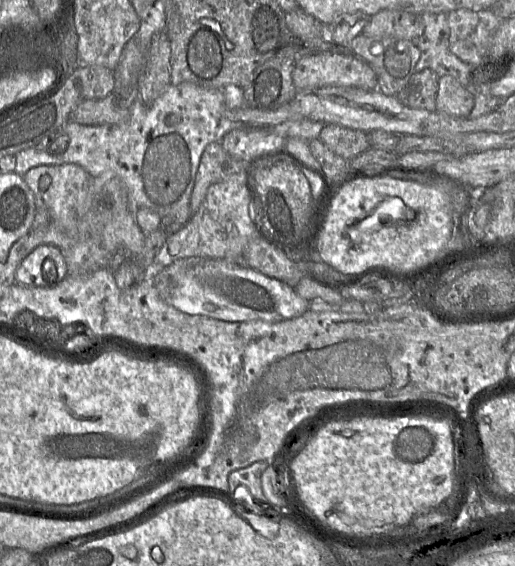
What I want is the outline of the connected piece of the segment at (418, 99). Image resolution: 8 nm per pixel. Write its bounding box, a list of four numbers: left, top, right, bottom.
[395,68,439,111]

